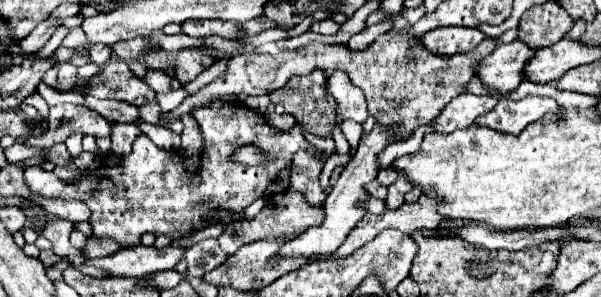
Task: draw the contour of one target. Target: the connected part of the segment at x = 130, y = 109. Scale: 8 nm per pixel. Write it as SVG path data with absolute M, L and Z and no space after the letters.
M87 95L85 99L87 99L89 109L97 111L99 115L103 115L111 123L137 123L139 121L139 109L129 103L109 101L109 99L103 101L103 99L95 99L91 95Z

